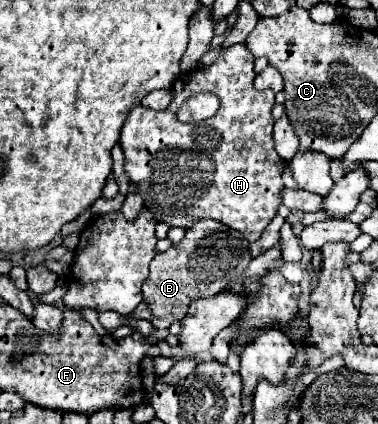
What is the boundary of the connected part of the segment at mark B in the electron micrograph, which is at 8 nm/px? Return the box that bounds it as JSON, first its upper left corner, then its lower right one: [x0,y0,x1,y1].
[142,220,252,328]

